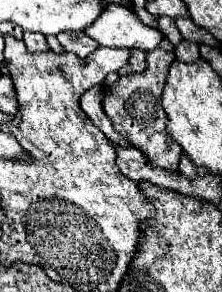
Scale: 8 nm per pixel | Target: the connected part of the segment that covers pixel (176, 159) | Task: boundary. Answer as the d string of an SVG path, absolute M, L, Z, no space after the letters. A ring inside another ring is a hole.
M158 47L154 51L148 51L146 61L148 61L148 69L144 73L132 73L132 75L120 77L114 85L104 89L102 107L106 115L110 117L114 129L138 151L142 151L152 167L178 173L182 149L166 131L166 113L162 109L162 89L166 85L170 63L174 61L174 53L166 53L162 47Z

